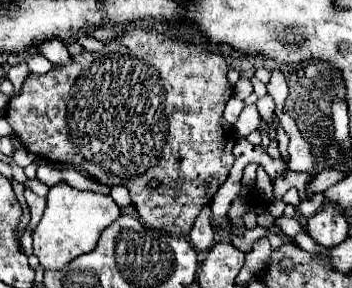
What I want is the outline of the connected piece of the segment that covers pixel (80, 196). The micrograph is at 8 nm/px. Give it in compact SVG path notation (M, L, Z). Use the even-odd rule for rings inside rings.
M58 183L48 191L48 205L34 231L34 255L44 269L60 271L78 255L94 251L104 227L112 225L120 217L120 207L110 195L98 195L90 191L78 191L66 183Z

